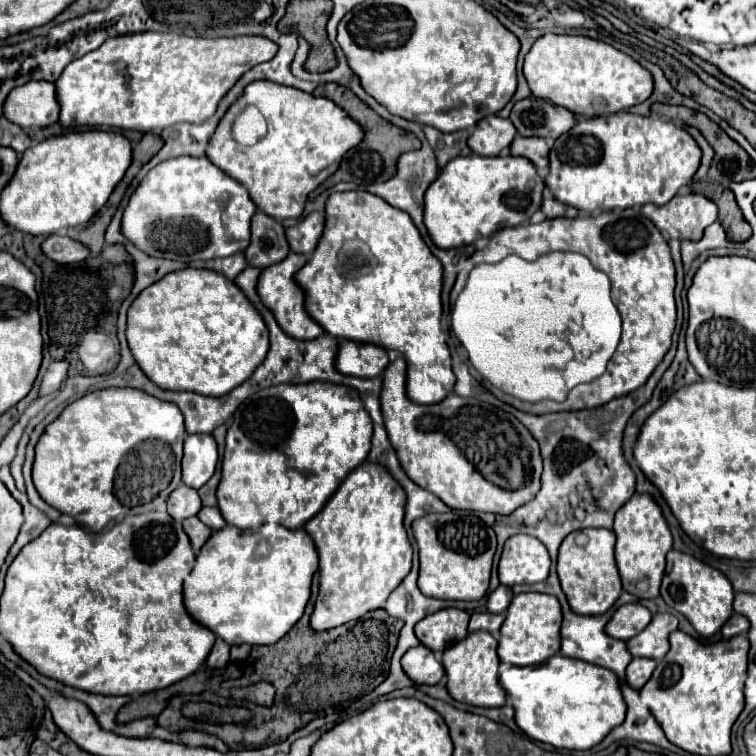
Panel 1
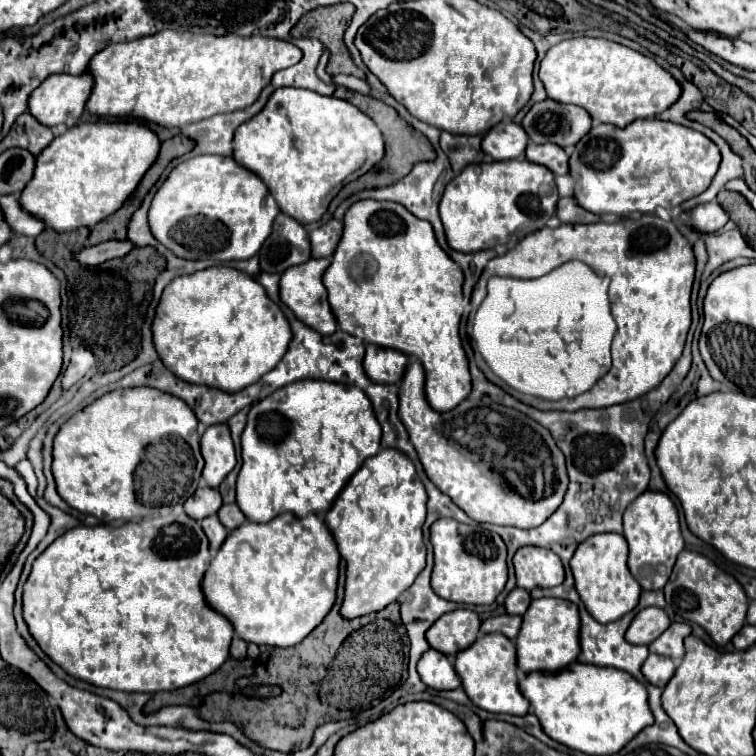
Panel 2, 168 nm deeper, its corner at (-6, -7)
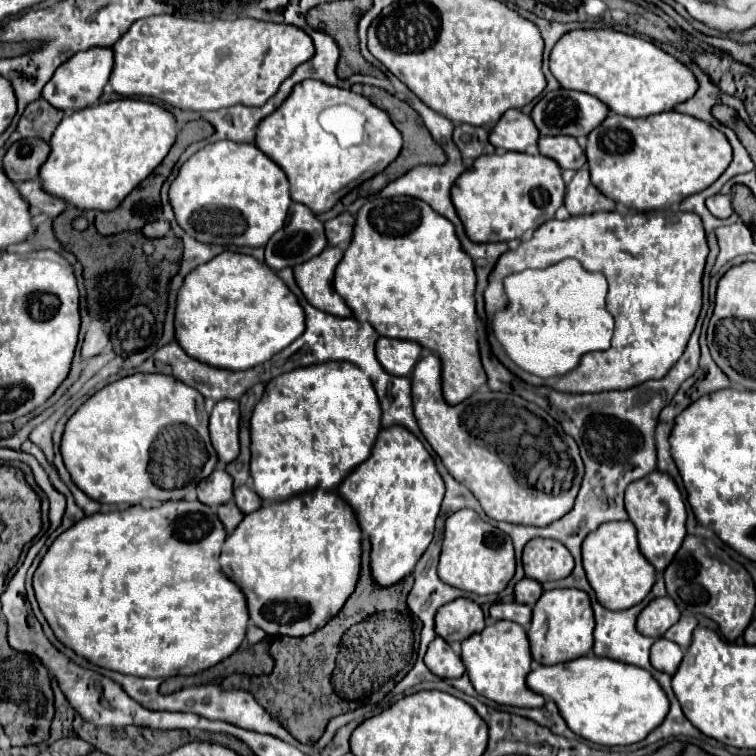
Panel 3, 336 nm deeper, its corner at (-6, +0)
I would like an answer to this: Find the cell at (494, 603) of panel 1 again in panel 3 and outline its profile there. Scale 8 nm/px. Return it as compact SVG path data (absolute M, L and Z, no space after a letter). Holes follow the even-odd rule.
M522 578L516 588L514 588L514 596L516 596L516 602L522 602L522 604L528 604L528 606L534 606L538 602L538 598L542 596L542 584L532 580L532 578Z

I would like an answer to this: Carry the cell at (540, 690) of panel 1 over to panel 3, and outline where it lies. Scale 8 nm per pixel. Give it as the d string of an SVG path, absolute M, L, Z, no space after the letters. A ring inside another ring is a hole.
M594 654L564 664L538 666L528 674L528 686L558 704L572 732L602 746L624 746L644 740L664 722L670 710L666 692L648 670Z

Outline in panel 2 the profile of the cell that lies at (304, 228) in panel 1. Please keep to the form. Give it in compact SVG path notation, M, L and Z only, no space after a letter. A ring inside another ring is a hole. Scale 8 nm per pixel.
M330 219L322 227L310 231L310 251L312 257L332 257L342 235L342 221Z

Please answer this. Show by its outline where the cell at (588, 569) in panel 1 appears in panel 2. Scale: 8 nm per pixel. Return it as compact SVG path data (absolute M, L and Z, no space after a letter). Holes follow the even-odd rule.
M598 533L588 537L576 549L574 557L570 559L570 569L574 575L574 587L586 605L586 611L600 619L600 623L612 623L612 619L620 619L628 611L632 611L640 597L640 585L628 571L628 545L624 535L620 533Z

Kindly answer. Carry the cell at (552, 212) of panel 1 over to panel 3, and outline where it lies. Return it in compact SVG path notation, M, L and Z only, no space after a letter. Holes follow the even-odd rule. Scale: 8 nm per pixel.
M588 166L580 168L566 190L564 206L572 216L576 214L594 214L600 210L616 210L616 202L608 200L590 180Z

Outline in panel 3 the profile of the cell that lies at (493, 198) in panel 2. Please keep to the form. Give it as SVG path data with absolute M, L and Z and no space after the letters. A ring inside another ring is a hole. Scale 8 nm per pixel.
M504 152L480 156L470 170L466 170L452 186L452 202L458 210L460 220L464 222L466 234L474 242L508 242L512 238L524 238L544 222L552 220L556 210L564 204L566 186L562 180L562 170L548 156Z

